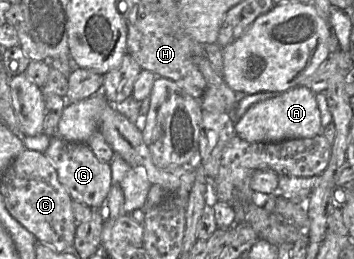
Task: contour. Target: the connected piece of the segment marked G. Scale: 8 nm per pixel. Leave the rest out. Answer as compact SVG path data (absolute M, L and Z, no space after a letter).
M50 136L50 144L44 154L55 167L60 183L74 201L92 209L101 209L112 185L110 162L99 160L85 143L70 142L60 136Z

